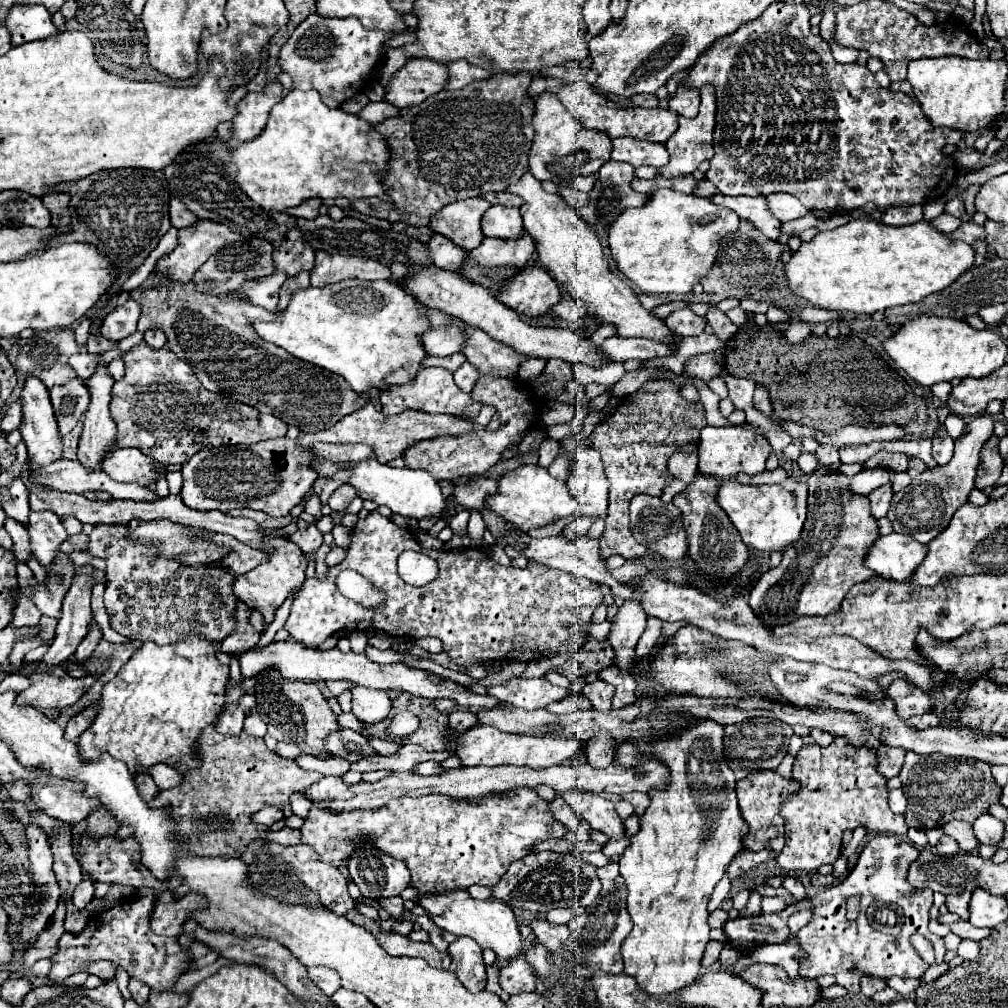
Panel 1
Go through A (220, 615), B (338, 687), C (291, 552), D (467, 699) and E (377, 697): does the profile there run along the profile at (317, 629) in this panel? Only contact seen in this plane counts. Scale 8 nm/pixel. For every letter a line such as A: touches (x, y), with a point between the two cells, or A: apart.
A: apart
B: apart
C: touches (302, 586)
D: touches (303, 643)
E: apart

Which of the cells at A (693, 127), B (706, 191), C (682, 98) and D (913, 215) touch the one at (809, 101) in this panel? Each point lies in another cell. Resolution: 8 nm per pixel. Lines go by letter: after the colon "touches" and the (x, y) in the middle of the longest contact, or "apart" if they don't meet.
A: touches (714, 117)
B: touches (713, 184)
C: touches (688, 87)
D: touches (916, 204)

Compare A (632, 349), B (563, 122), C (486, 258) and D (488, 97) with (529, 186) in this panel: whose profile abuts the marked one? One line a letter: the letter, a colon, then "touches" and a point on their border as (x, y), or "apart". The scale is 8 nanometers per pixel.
A: touches (645, 338)
B: touches (533, 175)
C: touches (532, 239)
D: touches (518, 180)

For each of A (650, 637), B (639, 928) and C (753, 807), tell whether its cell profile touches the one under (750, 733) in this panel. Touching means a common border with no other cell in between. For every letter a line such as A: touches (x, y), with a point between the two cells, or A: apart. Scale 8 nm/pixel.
A: apart
B: touches (723, 755)
C: touches (754, 772)

